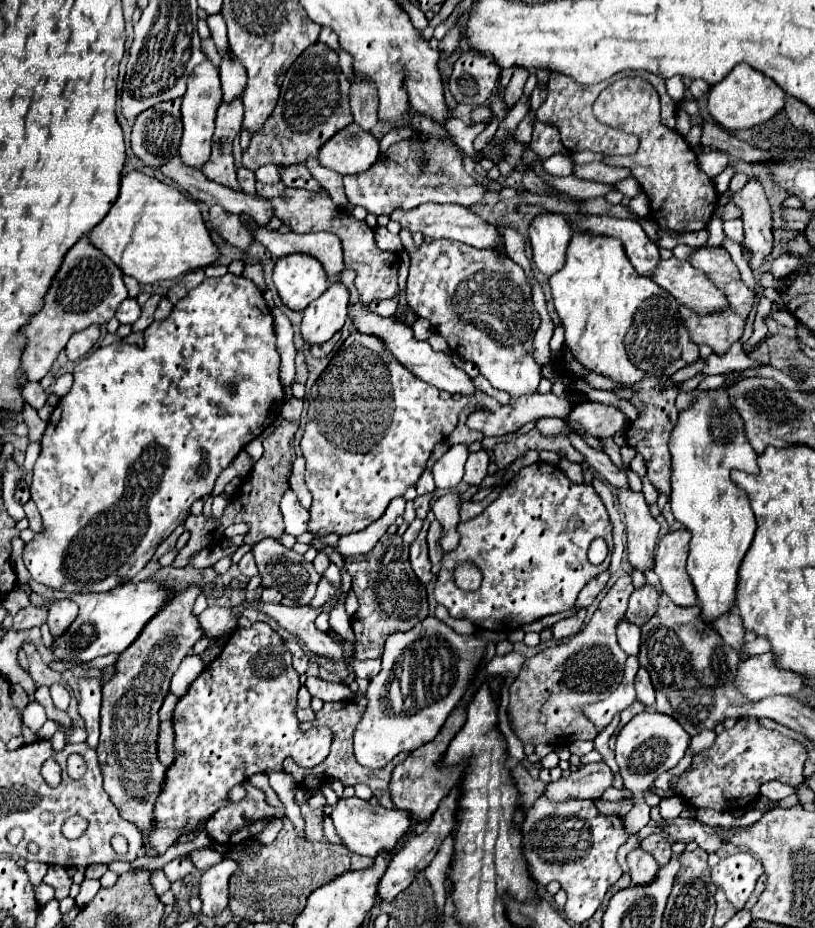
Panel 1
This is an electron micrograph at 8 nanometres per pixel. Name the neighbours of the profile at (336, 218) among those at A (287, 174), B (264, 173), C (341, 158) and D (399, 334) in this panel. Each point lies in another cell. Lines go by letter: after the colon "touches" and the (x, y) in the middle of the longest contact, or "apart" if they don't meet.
A: touches (299, 188)
B: touches (268, 183)
C: apart
D: touches (362, 301)

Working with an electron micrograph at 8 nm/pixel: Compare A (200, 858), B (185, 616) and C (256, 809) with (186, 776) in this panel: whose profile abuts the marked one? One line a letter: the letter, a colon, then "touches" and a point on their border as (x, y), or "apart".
A: apart
B: touches (158, 797)
C: touches (218, 810)

